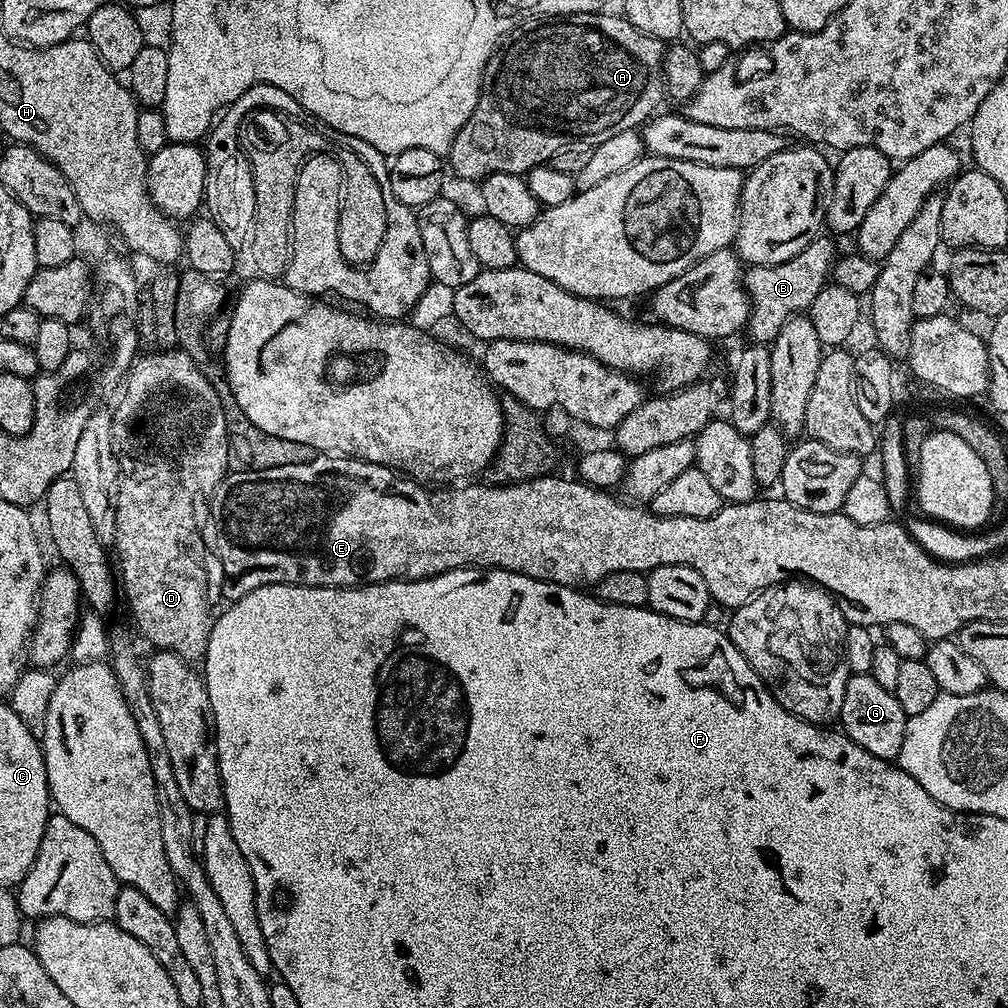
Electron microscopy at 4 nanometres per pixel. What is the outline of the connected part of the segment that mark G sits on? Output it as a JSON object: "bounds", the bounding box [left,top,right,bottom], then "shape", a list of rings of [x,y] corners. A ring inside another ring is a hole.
{"bounds":[838,675,908,761],"shape":[[[849,675],[846,694],[842,694],[842,710],[838,721],[845,736],[849,736],[862,750],[883,760],[895,761],[902,750],[902,738],[906,734],[908,715],[898,706],[895,692],[882,690],[878,682],[867,676]]]}

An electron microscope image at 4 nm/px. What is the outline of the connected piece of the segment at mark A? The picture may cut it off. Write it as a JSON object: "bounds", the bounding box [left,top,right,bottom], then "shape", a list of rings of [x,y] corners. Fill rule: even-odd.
{"bounds":[446,11,666,182],"shape":[[[607,11],[599,12],[575,12],[569,16],[546,16],[527,22],[522,22],[519,26],[508,33],[496,45],[492,51],[492,56],[486,62],[484,77],[480,83],[480,97],[478,102],[472,107],[470,118],[462,126],[462,130],[456,132],[452,148],[448,151],[446,160],[451,171],[463,179],[475,182],[486,179],[490,174],[514,174],[524,176],[532,168],[547,165],[562,146],[570,146],[570,142],[590,142],[593,146],[600,146],[607,140],[612,140],[615,136],[620,136],[623,132],[628,132],[631,128],[639,129],[657,111],[660,99],[665,99],[666,89],[664,86],[664,57],[666,55],[665,41],[647,36],[644,32],[639,32],[632,23],[624,19],[623,15],[607,16]]]}

